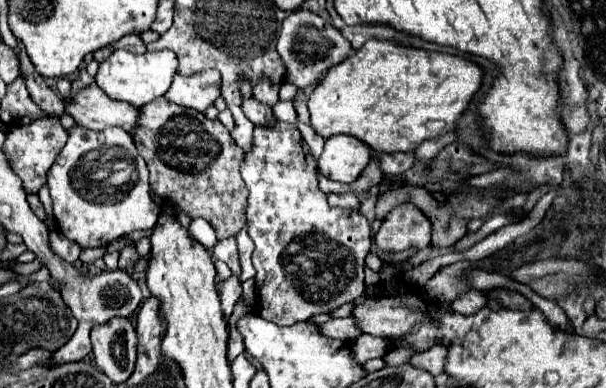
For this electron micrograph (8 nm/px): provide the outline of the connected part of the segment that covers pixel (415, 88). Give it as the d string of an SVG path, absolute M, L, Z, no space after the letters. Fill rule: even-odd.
M368 39L360 51L350 53L346 61L330 67L326 77L314 87L308 99L310 125L324 139L332 135L352 135L378 153L410 153L424 139L434 137L426 131L428 121L444 123L446 131L454 127L454 121L464 113L472 95L480 89L480 81L482 69L462 57L444 53L430 55L422 49L394 45L392 41Z

